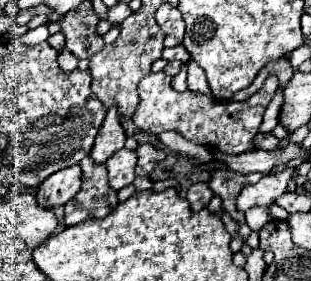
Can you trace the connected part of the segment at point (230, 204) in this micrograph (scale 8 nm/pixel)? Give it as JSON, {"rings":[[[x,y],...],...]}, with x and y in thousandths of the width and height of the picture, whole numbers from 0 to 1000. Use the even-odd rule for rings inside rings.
{"rings":[[[695,605],[675,619],[669,662],[682,683],[695,683],[714,705],[714,740],[759,783],[759,790],[785,790],[785,762],[759,762],[759,698],[772,690],[785,655],[823,655],[842,633],[842,619],[797,619],[797,626],[772,626],[746,605]]]}

